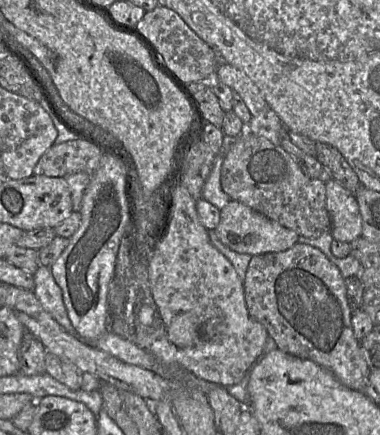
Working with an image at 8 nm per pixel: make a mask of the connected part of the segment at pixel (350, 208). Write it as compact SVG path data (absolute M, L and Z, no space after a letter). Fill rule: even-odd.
M329 180L326 187L326 208L331 218L334 239L351 243L362 236L362 220L354 195L336 180Z

